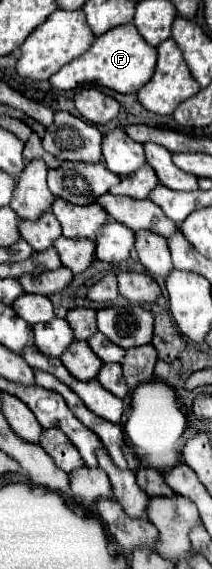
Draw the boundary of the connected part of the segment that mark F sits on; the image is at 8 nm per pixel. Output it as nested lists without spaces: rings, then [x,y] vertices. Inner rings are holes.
[[[133,24],[111,28],[107,34],[97,36],[93,46],[73,62],[55,72],[49,82],[59,90],[75,90],[79,86],[99,86],[121,94],[133,94],[151,78],[157,62],[157,48],[147,44]]]

